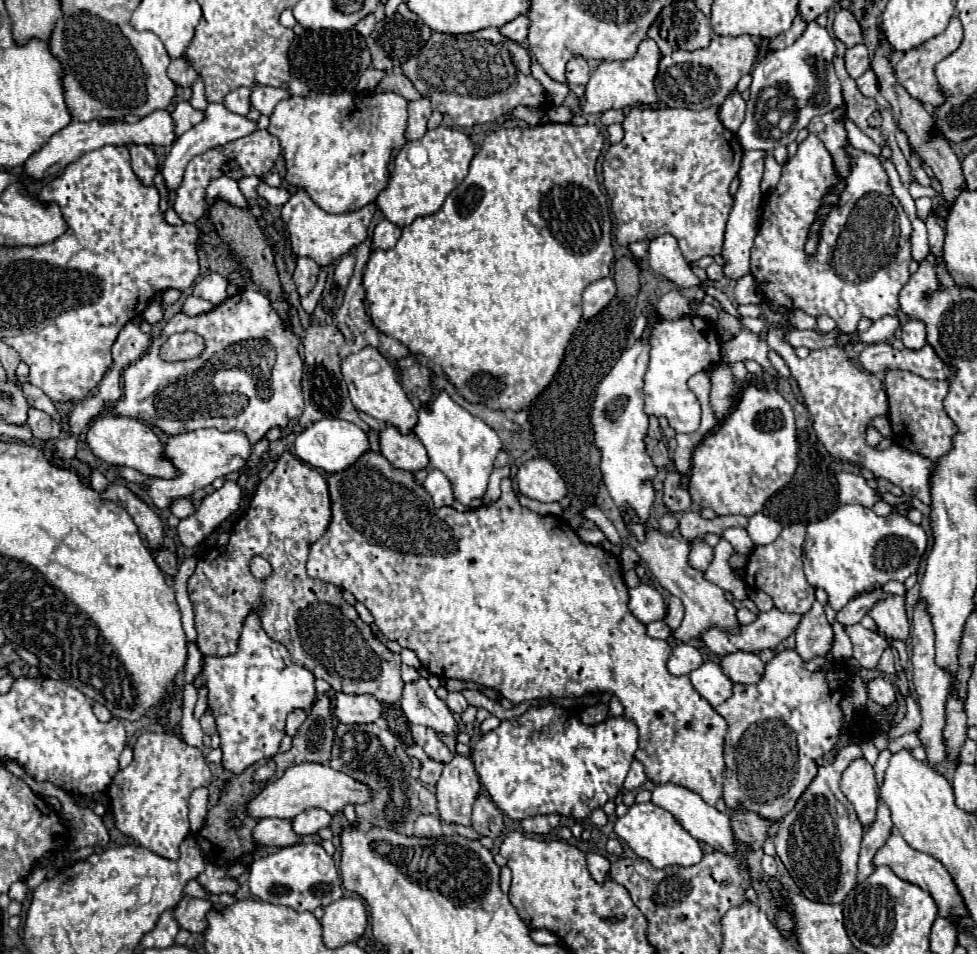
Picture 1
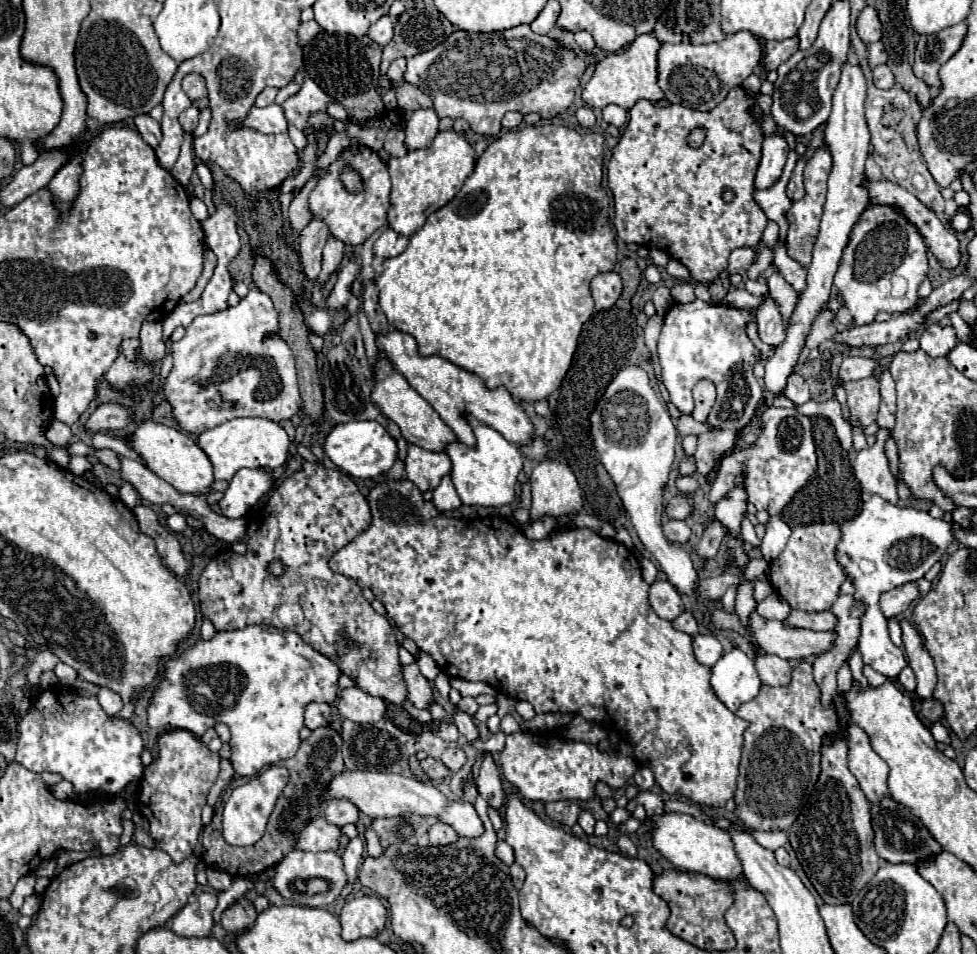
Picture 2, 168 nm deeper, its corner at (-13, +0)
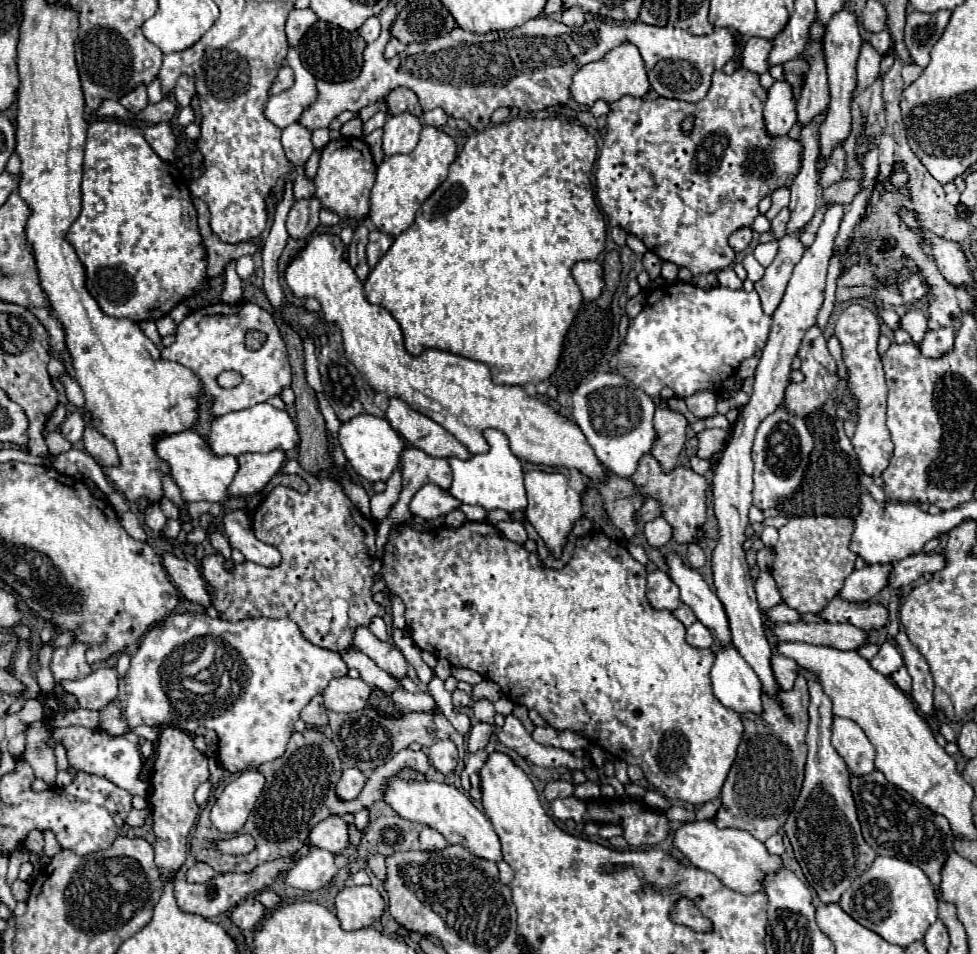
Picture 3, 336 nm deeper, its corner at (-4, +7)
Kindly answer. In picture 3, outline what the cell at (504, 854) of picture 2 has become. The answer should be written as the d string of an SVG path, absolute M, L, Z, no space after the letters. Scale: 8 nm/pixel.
M390 777L382 789L382 801L390 805L400 817L418 821L422 825L430 825L436 831L440 831L450 845L462 843L472 851L476 857L488 859L488 861L500 861L500 839L490 823L490 819L474 807L470 797L466 793L460 793L456 787L450 787L446 783L436 781L406 781L402 777Z

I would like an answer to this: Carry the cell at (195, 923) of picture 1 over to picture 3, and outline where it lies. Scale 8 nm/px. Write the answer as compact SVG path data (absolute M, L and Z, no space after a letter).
M254 897L242 899L242 901L230 911L232 923L234 923L236 927L240 927L240 929L252 929L262 917L264 917L264 907L262 907Z

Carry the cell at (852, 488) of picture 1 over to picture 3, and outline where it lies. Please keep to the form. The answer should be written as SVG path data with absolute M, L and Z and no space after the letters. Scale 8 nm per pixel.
M852 303L838 317L834 335L838 337L838 341L842 345L844 363L850 373L848 385L856 397L856 403L858 403L858 411L856 411L858 423L856 423L856 433L852 437L852 445L854 445L854 451L856 451L862 471L870 477L880 477L884 473L884 469L890 465L892 441L890 441L890 431L886 427L886 393L888 391L886 391L882 361L876 351L876 343L880 337L878 317L874 311L866 309L864 305Z

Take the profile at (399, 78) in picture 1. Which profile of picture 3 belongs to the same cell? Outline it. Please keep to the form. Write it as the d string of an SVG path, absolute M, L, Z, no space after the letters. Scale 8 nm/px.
M396 87L396 89L392 89L390 95L386 97L386 103L388 103L390 115L398 115L398 113L404 113L404 111L410 111L416 117L422 115L422 109L418 105L416 93L410 91L408 87Z

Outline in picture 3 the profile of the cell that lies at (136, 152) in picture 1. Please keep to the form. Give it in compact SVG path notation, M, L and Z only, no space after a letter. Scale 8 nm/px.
M136 87L136 91L124 95L124 99L120 99L120 105L126 107L130 113L140 113L146 105L148 105L148 99L146 99L146 87Z

